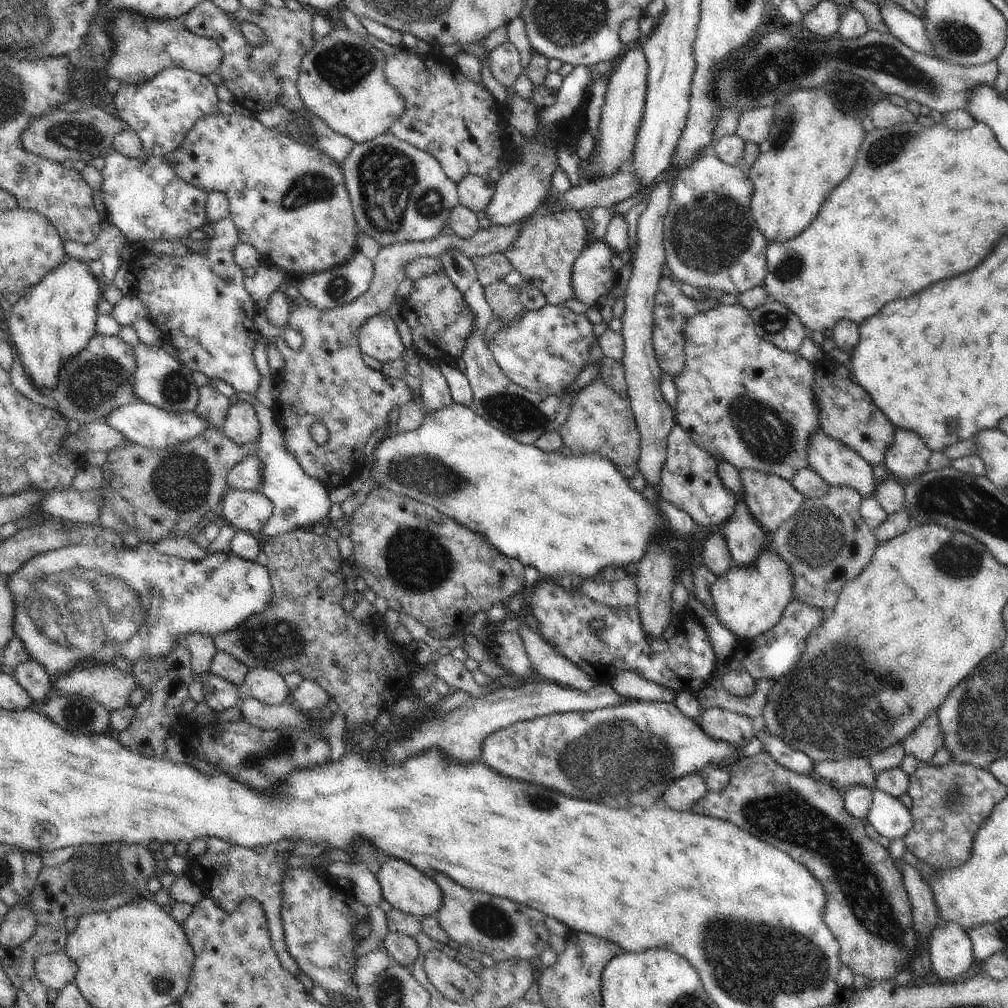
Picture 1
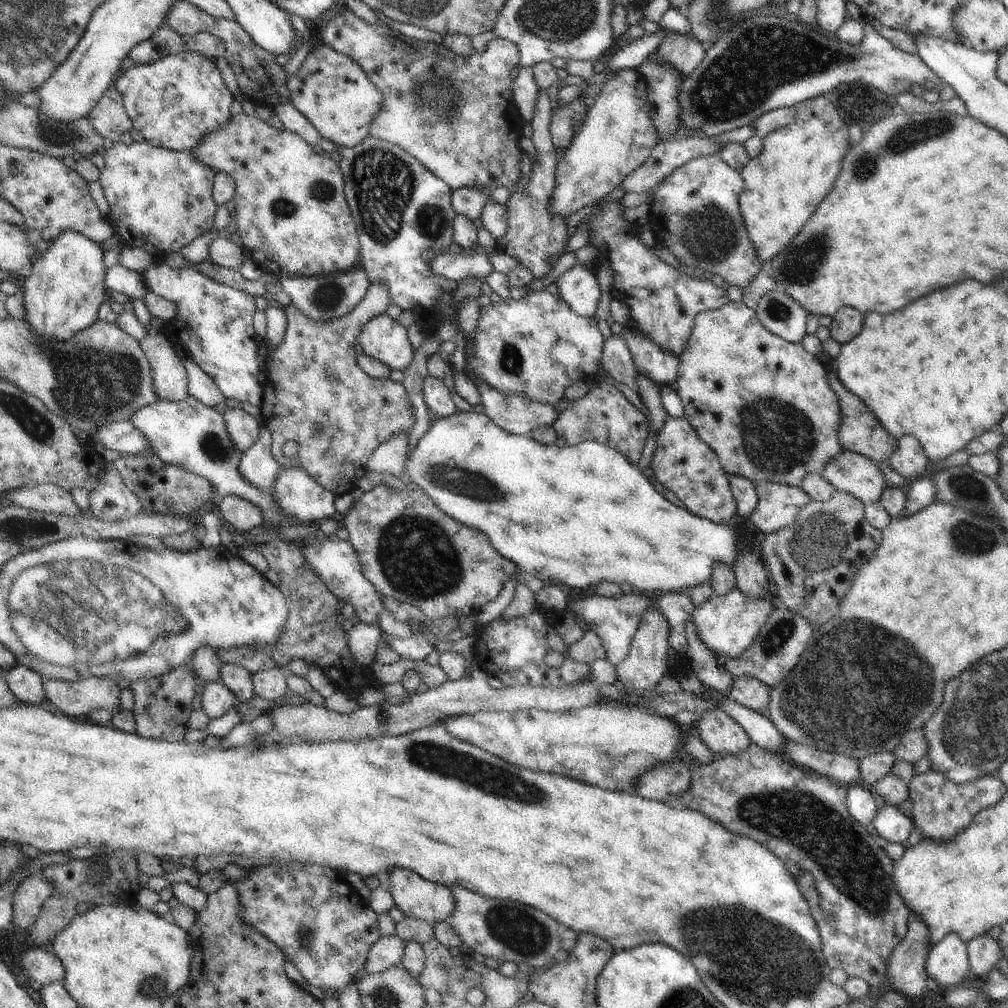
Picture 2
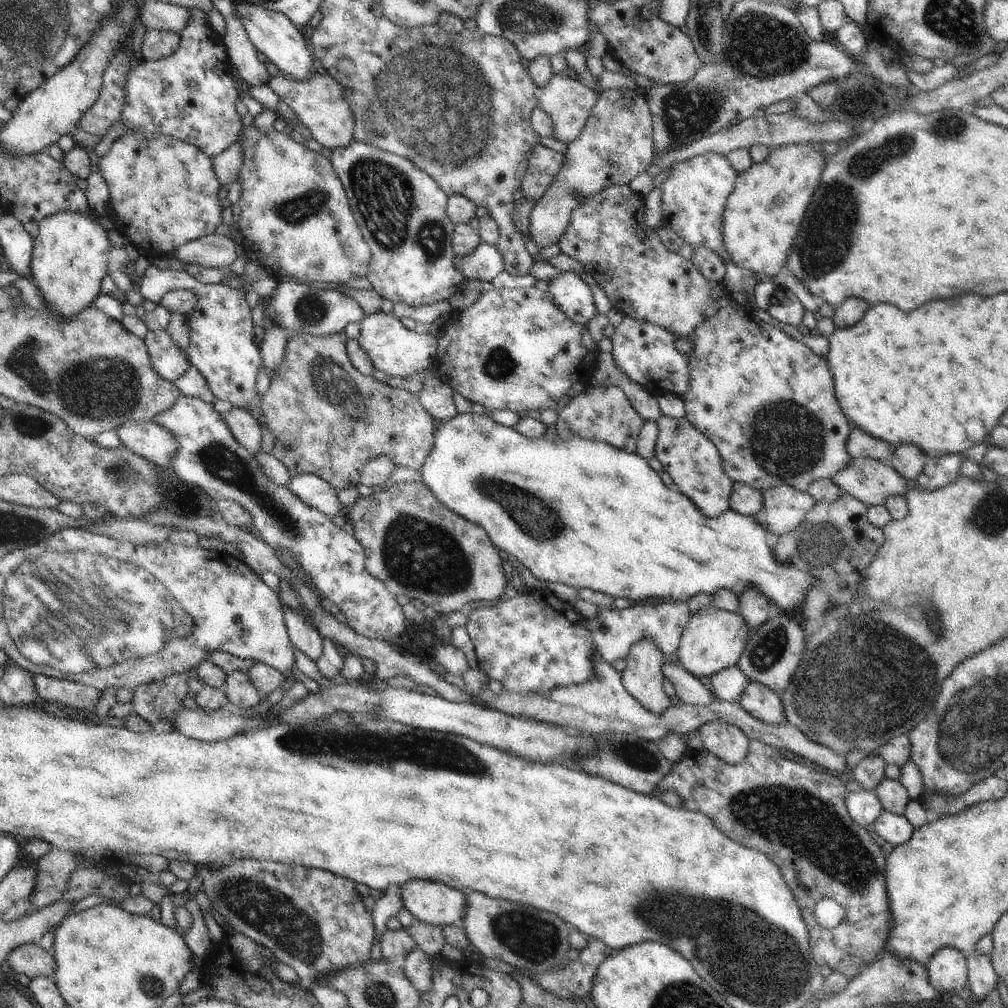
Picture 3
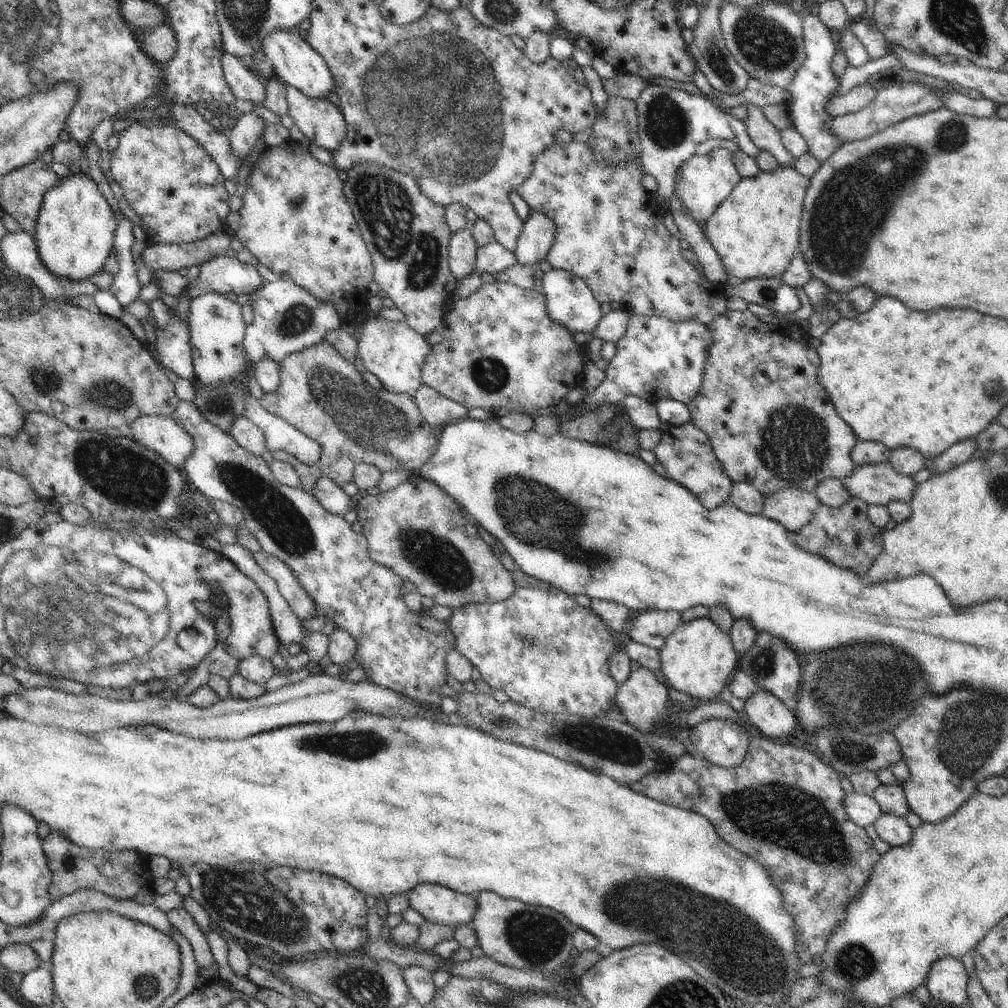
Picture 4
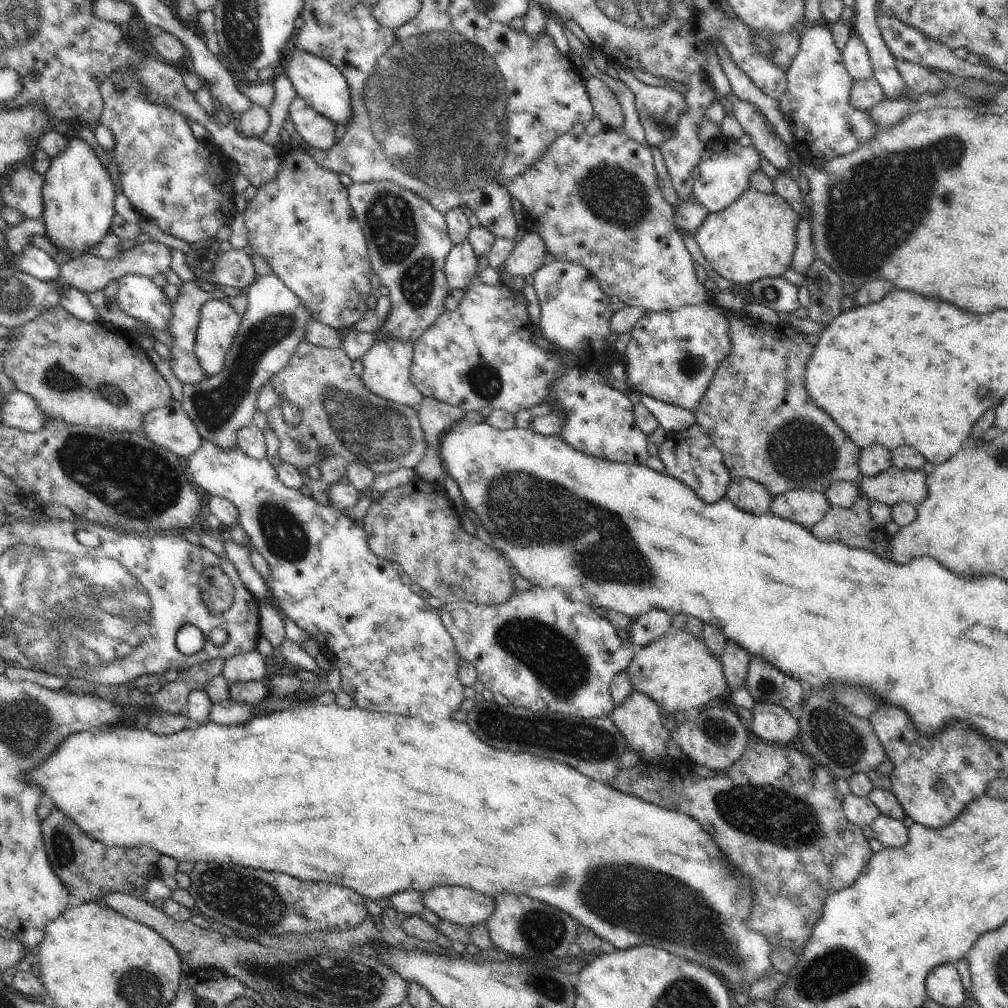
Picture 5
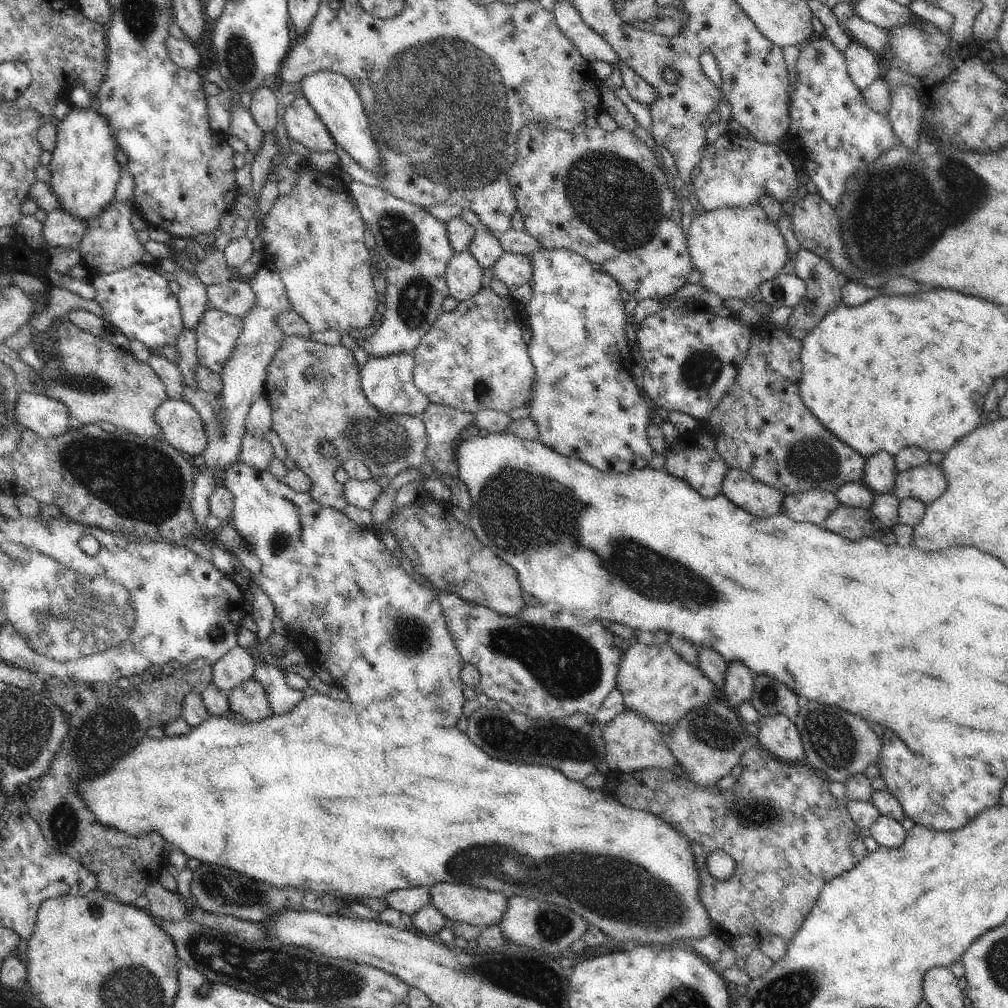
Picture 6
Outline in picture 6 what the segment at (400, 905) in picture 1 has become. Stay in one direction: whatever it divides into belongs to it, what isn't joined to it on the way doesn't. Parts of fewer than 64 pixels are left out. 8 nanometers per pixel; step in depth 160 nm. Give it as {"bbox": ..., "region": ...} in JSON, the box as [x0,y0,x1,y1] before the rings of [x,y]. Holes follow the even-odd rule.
{"bbox":[429,884,507,927],"region":[[[437,884],[429,890],[431,905],[446,918],[469,925],[489,927],[497,925],[507,907],[501,892],[484,887],[460,884]]]}

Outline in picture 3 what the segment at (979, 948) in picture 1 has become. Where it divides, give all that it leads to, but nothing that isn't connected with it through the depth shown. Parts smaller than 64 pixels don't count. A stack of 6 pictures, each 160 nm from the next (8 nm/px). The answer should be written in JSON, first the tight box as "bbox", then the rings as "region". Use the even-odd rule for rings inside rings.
{"bbox":[967,950,998,1000],"region":[[[974,950],[967,956],[969,984],[978,1000],[982,1000],[990,989],[997,986],[998,974],[994,970],[992,957]]]}

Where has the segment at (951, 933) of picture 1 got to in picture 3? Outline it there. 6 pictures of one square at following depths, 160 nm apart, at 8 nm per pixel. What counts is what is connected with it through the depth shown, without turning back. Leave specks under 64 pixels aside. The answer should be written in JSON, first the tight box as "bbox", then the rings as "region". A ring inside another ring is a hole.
{"bbox":[926,948,969,994],"region":[[[939,948],[926,967],[932,988],[937,990],[938,994],[958,994],[969,982],[967,957],[958,949]]]}

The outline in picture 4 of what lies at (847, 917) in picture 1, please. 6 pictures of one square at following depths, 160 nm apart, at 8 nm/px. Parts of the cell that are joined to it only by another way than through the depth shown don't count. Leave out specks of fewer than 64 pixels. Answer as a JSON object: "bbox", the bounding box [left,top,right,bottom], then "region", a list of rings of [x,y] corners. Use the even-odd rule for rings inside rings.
{"bbox":[629,736,881,966],"region":[[[765,736],[751,738],[746,756],[738,766],[724,768],[702,760],[700,770],[702,772],[674,772],[674,768],[652,771],[629,787],[667,805],[703,814],[723,841],[748,856],[752,854],[780,889],[784,908],[795,920],[796,948],[802,964],[814,962],[820,966],[831,934],[845,918],[847,906],[860,898],[874,865],[881,859],[864,827],[859,827],[847,815],[844,804],[847,794],[840,785],[842,776],[798,743],[782,746]]]}

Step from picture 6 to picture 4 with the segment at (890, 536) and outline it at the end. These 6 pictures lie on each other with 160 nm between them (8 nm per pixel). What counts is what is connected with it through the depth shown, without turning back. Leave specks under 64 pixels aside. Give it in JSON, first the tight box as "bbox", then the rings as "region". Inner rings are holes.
{"bbox":[796,497,883,576],"region":[[[851,497],[839,507],[820,505],[812,520],[796,532],[796,546],[806,552],[818,554],[828,562],[840,568],[846,568],[864,576],[872,566],[874,559],[883,549],[883,530],[872,524],[867,515],[867,504],[861,498]]]}

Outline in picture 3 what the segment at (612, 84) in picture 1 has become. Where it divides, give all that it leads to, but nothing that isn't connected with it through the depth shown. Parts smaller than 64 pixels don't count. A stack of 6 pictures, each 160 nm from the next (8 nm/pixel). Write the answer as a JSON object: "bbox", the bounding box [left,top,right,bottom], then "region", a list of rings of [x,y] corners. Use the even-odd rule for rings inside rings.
{"bbox":[530,87,655,250],"region":[[[643,87],[608,89],[597,95],[596,104],[592,107],[580,136],[568,143],[561,169],[556,173],[544,196],[532,209],[530,238],[538,246],[553,250],[557,240],[564,234],[569,225],[571,212],[581,205],[582,199],[593,197],[614,185],[628,185],[636,176],[646,172],[655,155],[655,142],[652,133],[653,120],[647,101],[647,91]]]}

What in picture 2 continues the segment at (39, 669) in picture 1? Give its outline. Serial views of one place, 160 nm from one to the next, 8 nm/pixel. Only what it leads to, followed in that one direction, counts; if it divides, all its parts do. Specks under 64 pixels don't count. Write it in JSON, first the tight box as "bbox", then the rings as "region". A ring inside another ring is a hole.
{"bbox":[4,664,46,705],"region":[[[16,664],[5,671],[4,676],[18,702],[27,705],[40,705],[46,697],[43,687],[44,678],[35,670]]]}

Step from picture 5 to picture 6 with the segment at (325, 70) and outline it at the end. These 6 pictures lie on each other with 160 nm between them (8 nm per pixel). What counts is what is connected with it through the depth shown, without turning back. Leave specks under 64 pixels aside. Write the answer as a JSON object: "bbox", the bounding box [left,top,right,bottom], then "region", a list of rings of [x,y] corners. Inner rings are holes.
{"bbox":[298,71,383,178],"region":[[[318,71],[306,75],[299,82],[298,90],[308,99],[336,144],[342,146],[356,163],[379,178],[383,171],[383,160],[380,158],[378,147],[371,135],[366,111],[354,85],[343,74]]]}

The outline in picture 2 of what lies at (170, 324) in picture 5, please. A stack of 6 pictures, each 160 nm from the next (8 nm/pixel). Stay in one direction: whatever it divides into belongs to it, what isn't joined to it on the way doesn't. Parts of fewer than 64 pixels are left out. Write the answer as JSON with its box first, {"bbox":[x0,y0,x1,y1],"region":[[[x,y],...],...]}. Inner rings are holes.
{"bbox":[139,332,189,402],"region":[[[161,332],[147,334],[139,340],[140,348],[151,366],[157,398],[180,402],[189,397],[189,378],[184,363],[174,353],[170,343]]]}

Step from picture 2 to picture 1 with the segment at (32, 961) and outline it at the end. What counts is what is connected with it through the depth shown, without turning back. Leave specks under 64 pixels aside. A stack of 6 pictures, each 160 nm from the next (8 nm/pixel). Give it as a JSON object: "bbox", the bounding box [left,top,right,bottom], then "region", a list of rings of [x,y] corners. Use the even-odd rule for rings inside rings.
{"bbox":[35,950,79,991],"region":[[[65,950],[46,953],[35,962],[36,976],[47,986],[61,991],[67,984],[75,980],[79,968]]]}

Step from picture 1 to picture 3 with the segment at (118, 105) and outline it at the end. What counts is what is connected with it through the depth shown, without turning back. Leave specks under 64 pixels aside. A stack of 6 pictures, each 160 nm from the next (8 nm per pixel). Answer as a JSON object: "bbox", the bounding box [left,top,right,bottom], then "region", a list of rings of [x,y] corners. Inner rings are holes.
{"bbox":[121,9,243,159],"region":[[[188,9],[191,19],[180,33],[181,41],[174,54],[146,61],[132,67],[125,82],[125,103],[121,120],[128,130],[141,133],[162,133],[197,146],[211,159],[230,148],[239,138],[243,124],[236,114],[236,102],[240,100],[236,83],[230,76],[230,62],[225,44],[208,24],[200,9]]]}

